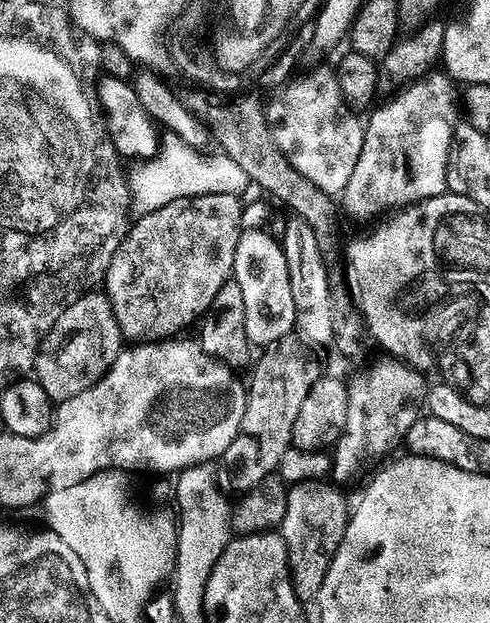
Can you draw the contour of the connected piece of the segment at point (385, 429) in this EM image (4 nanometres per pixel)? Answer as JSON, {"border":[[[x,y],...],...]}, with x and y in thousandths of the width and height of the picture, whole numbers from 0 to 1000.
{"border":[[[780,573],[757,589],[724,599],[706,615],[710,676],[678,719],[678,769],[700,778],[747,750],[753,737],[788,730],[827,706],[833,689],[861,671],[869,650],[873,608],[863,597],[806,573]]]}

